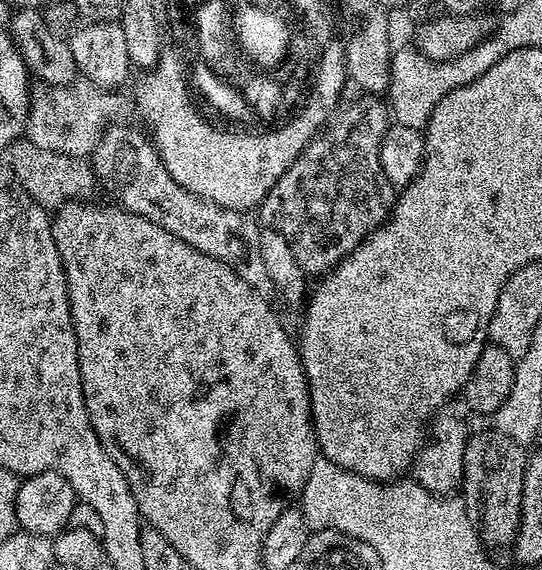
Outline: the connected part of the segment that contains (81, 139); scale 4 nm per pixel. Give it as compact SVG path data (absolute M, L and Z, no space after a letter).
M84 79L72 85L34 84L29 95L29 117L25 120L27 139L38 147L47 147L47 151L88 158L110 124L109 116L117 109L109 97L108 92Z

